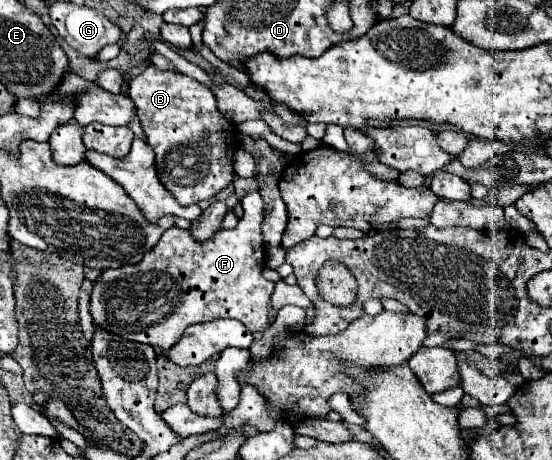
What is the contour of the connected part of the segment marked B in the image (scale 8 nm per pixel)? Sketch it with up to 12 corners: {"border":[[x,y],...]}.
{"border":[[148,66],[128,86],[178,204],[232,182],[238,130],[210,86]]}

